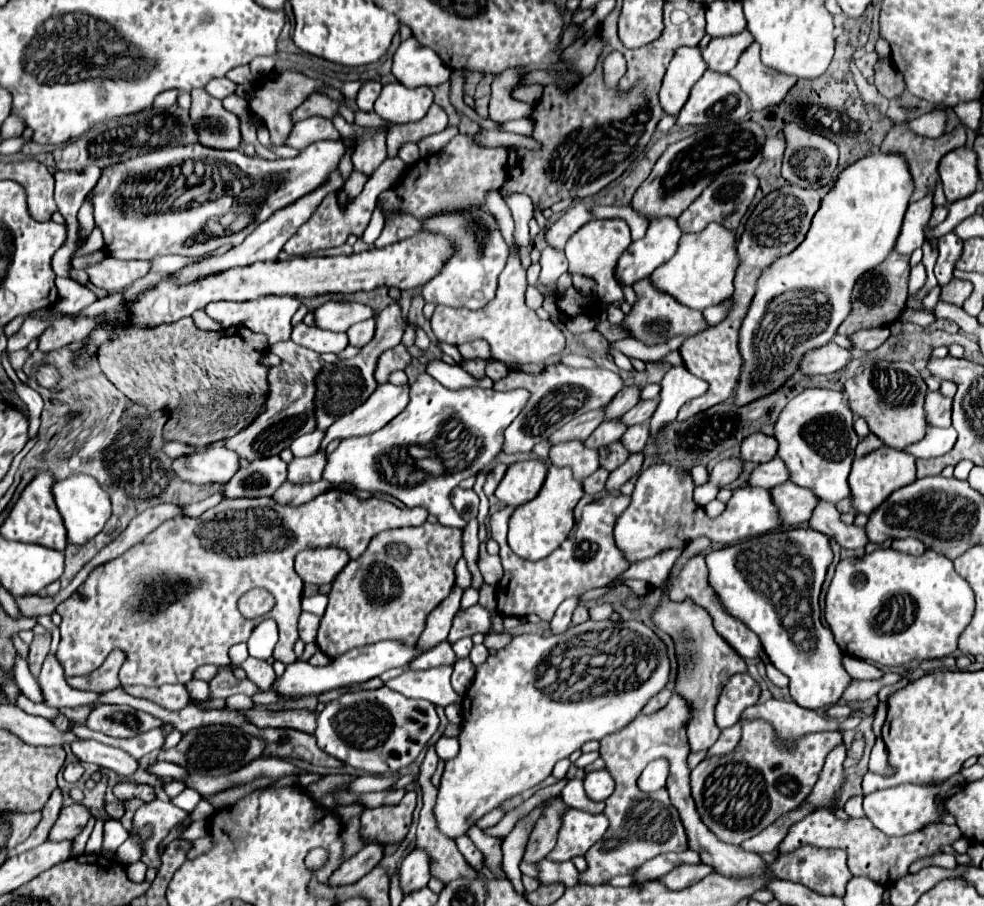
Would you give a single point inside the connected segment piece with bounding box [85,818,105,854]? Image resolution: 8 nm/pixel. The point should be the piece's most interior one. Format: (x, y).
(94, 843)

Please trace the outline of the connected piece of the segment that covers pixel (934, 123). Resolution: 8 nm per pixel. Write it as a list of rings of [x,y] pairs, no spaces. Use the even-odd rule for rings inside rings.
[[[938,108],[936,112],[930,112],[930,114],[924,114],[916,120],[912,120],[910,129],[921,136],[938,138],[944,132],[944,124],[946,124],[946,114],[942,108]]]

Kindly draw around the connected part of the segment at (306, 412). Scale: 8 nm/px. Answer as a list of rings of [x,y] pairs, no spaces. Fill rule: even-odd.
[[[292,340],[284,344],[274,344],[272,352],[282,358],[280,366],[270,368],[268,382],[270,382],[270,394],[266,400],[266,412],[260,414],[248,428],[238,432],[232,438],[224,440],[224,446],[228,450],[234,450],[242,460],[256,460],[262,456],[274,456],[280,454],[284,448],[288,448],[298,436],[304,436],[312,430],[316,430],[316,418],[314,418],[314,378],[318,370],[322,368],[320,354],[306,350]]]

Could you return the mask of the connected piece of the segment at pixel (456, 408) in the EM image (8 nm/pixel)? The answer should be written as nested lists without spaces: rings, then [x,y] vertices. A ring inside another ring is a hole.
[[[424,372],[410,386],[406,410],[372,436],[342,440],[328,456],[322,478],[332,486],[346,482],[356,490],[394,496],[408,508],[426,508],[444,526],[466,528],[466,520],[450,504],[450,492],[464,478],[484,470],[502,452],[504,430],[520,414],[528,398],[530,392],[526,390],[448,390]]]

